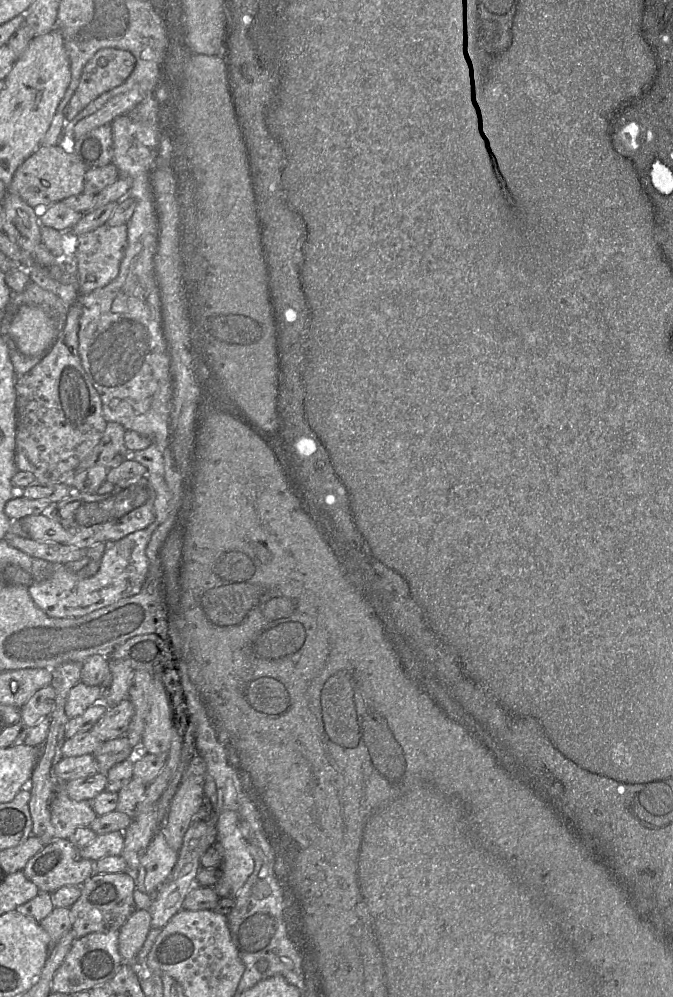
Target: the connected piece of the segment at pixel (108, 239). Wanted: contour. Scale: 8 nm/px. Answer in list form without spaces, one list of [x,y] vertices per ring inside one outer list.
[[[107,224],[77,237],[74,258],[77,266],[79,295],[105,287],[118,275],[120,264],[127,246],[127,225],[109,226]]]

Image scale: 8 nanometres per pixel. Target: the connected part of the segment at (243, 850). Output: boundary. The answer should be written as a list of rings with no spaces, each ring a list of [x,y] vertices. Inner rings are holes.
[[[222,810],[217,822],[217,842],[224,850],[222,876],[213,887],[221,898],[235,898],[255,868],[254,858],[240,828],[236,812]]]

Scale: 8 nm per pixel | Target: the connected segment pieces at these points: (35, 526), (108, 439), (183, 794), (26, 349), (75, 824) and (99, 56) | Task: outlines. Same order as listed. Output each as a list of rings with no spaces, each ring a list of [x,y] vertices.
[[[30,515],[20,521],[24,536],[36,541],[67,544],[70,535],[63,526],[48,515]]]
[[[107,422],[105,432],[98,445],[84,458],[78,469],[87,469],[92,465],[104,466],[108,469],[119,466],[128,459],[125,446],[125,428],[117,422]]]
[[[196,754],[184,771],[182,780],[161,821],[160,829],[168,845],[178,853],[192,817],[204,803],[204,782],[208,775],[207,764]]]
[[[23,305],[10,324],[9,335],[27,356],[43,356],[58,336],[57,323],[39,306]]]
[[[63,782],[57,783],[50,814],[54,839],[69,839],[78,828],[89,827],[97,817],[90,801],[76,801],[68,796]]]
[[[103,48],[84,66],[79,85],[65,107],[65,120],[73,120],[90,102],[121,84],[135,67],[134,56],[125,50]]]

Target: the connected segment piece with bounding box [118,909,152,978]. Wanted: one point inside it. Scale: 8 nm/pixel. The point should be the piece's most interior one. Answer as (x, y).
(132, 935)

